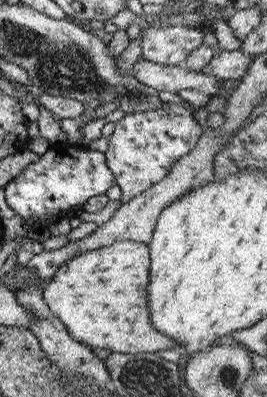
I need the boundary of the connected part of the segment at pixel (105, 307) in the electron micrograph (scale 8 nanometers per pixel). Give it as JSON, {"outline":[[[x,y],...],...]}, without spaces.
{"outline":[[[120,240],[110,246],[82,252],[70,259],[55,276],[44,283],[43,299],[52,314],[64,323],[68,333],[75,341],[84,343],[90,348],[108,349],[112,353],[156,353],[162,350],[179,350],[181,346],[168,335],[154,330],[150,321],[148,305],[148,284],[150,284],[150,255],[146,243]]]}

